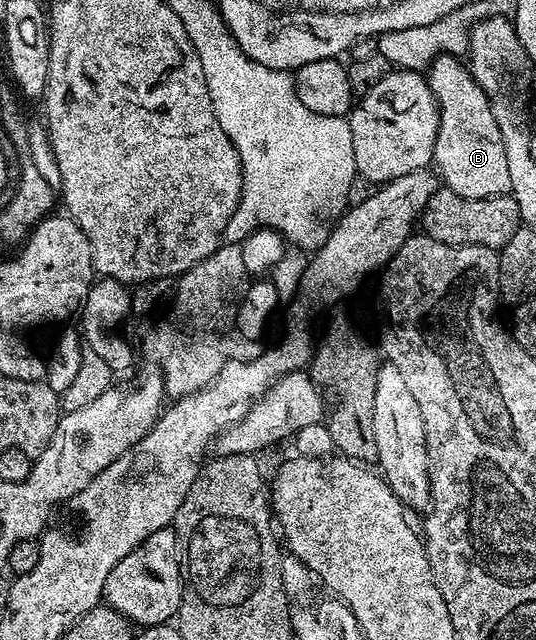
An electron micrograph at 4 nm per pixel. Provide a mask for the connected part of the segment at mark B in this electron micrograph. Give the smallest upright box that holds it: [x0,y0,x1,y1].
[427,54,511,198]

